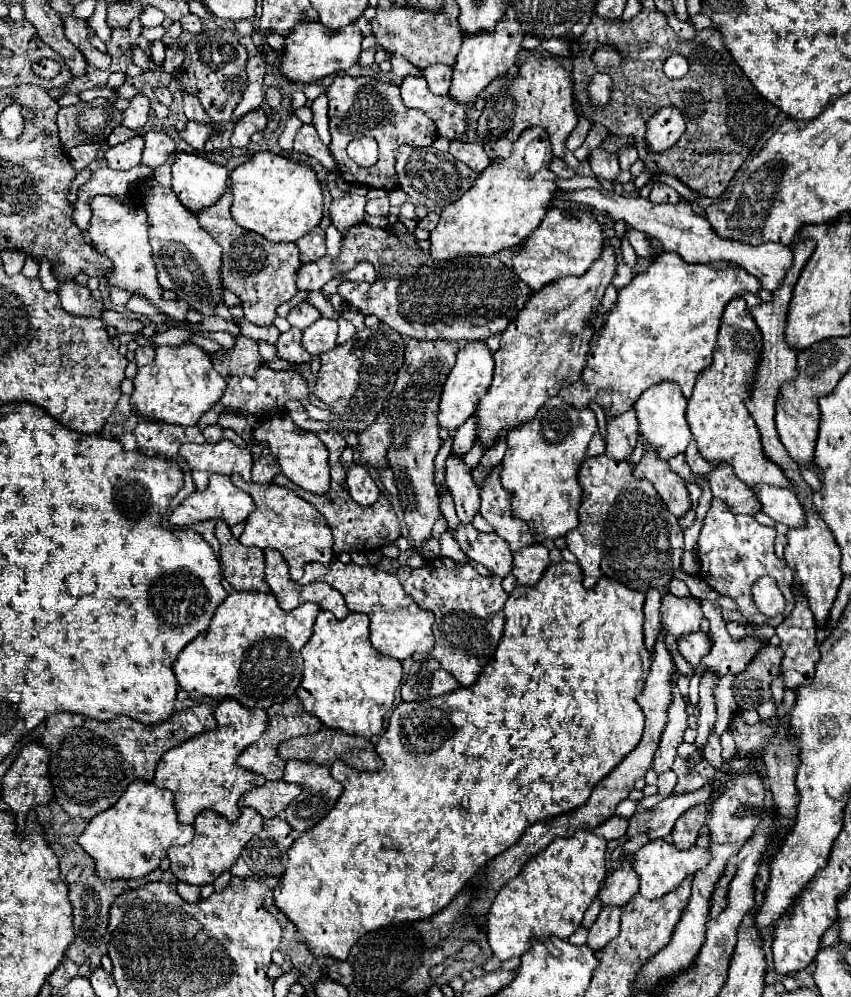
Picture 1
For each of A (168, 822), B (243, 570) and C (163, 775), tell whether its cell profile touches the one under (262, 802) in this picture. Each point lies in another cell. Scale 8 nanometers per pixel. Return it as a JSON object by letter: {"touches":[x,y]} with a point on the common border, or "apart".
{"A":"apart","B":"apart","C":{"touches":[249,790]}}

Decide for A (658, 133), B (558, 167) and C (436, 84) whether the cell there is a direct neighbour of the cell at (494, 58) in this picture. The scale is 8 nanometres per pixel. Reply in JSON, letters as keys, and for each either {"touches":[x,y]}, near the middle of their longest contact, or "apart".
{"A":"apart","B":"apart","C":{"touches":[450,81]}}

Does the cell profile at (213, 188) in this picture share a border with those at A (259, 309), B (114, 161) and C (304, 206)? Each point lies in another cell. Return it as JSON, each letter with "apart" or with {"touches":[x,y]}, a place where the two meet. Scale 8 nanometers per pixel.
{"A":{"touches":[214,203]},"B":"apart","C":{"touches":[228,181]}}

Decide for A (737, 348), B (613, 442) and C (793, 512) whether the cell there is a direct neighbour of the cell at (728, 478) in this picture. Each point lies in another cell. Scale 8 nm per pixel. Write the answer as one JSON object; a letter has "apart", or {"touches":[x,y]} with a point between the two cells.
{"A":{"touches":[734,472]},"B":"apart","C":{"touches":[756,498]}}

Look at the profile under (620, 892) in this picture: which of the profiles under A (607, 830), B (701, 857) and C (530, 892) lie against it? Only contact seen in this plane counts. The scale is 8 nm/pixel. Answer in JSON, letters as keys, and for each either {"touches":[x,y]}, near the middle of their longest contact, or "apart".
{"A":"apart","B":{"touches":[636,874]},"C":{"touches":[601,886]}}

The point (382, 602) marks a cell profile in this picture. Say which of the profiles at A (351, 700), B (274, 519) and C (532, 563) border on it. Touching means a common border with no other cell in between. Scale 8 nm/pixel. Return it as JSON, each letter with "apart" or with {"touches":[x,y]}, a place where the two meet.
{"A":{"touches":[370,639]},"B":{"touches":[311,562]},"C":"apart"}

